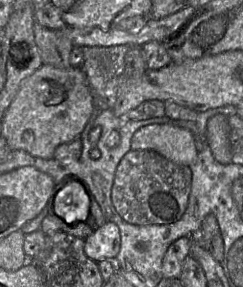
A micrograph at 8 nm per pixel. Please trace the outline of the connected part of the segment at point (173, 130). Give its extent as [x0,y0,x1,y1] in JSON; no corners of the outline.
[131,123,198,167]

